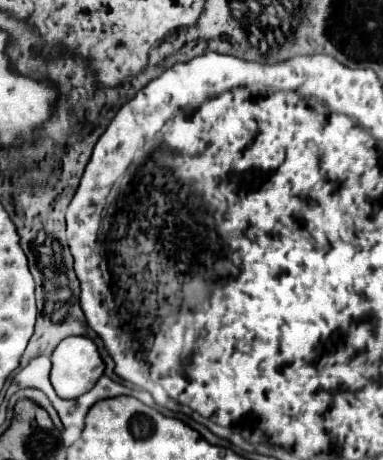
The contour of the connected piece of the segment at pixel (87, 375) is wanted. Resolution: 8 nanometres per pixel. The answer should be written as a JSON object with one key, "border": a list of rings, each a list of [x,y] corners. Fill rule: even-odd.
{"border":[[[65,337],[51,355],[51,385],[61,399],[87,393],[105,371],[97,345],[87,337]]]}

